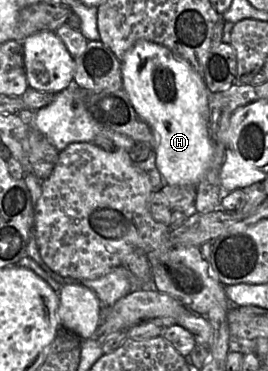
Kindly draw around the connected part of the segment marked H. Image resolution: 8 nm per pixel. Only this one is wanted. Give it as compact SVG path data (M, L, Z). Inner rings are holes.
M144 40L137 42L121 60L121 75L123 89L125 90L135 112L149 125L154 134L156 166L165 183L171 186L185 184L198 185L198 183L202 180L206 170L210 168L210 161L214 155L214 147L209 130L209 97L211 92L208 90L205 84L204 77L196 72L186 60L180 58L166 47Z

